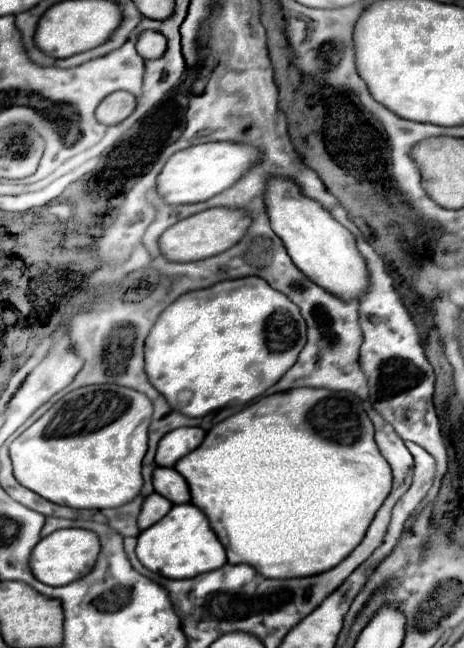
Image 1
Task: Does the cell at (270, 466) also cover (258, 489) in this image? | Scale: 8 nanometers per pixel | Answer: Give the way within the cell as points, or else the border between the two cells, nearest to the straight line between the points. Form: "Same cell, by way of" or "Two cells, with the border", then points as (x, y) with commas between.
Same cell, by way of (258, 476)

